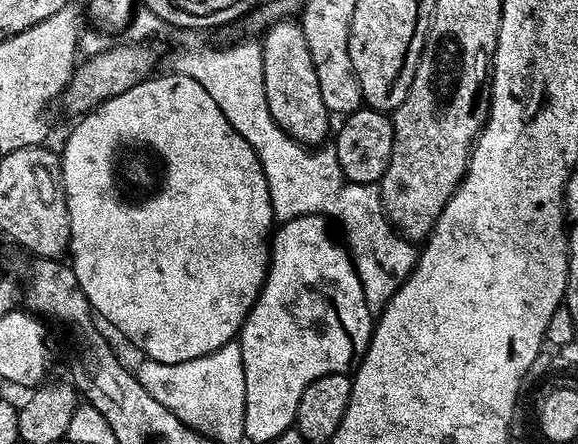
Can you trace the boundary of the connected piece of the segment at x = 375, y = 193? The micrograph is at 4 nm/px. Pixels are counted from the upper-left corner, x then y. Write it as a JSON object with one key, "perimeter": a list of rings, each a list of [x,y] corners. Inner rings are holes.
{"perimeter":[[[260,40],[237,41],[222,49],[213,45],[181,49],[174,55],[171,69],[198,81],[203,91],[219,103],[235,132],[247,139],[265,172],[273,215],[278,222],[315,213],[318,217],[341,224],[345,232],[343,241],[357,269],[369,312],[380,315],[417,265],[418,246],[394,229],[385,214],[381,190],[377,185],[360,185],[345,178],[339,167],[336,148],[306,147],[281,129],[267,107]]]}

